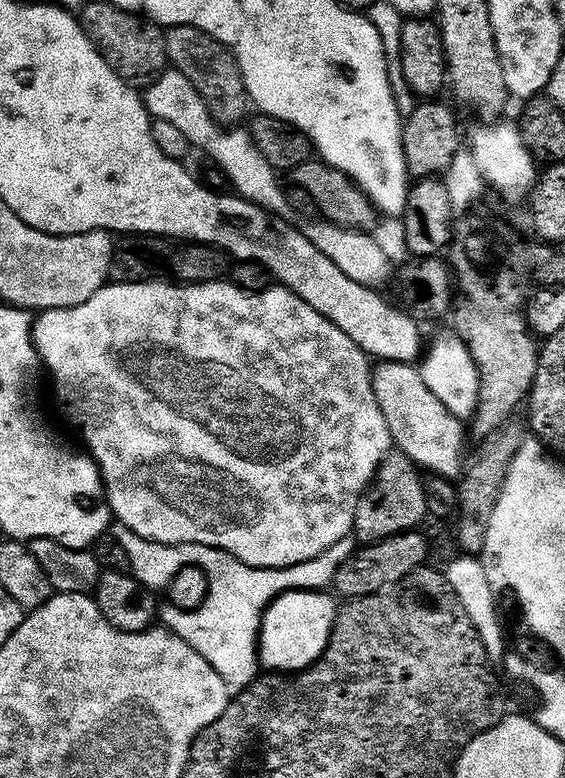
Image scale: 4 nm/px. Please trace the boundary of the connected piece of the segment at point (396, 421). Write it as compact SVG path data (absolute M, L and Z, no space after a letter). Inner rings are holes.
M381 360L373 363L371 369L374 398L378 402L378 410L382 410L382 418L386 418L393 445L429 473L459 477L462 472L460 451L464 448L461 421L452 416L442 402L438 402L430 386L426 386L421 378L419 367L403 360Z

